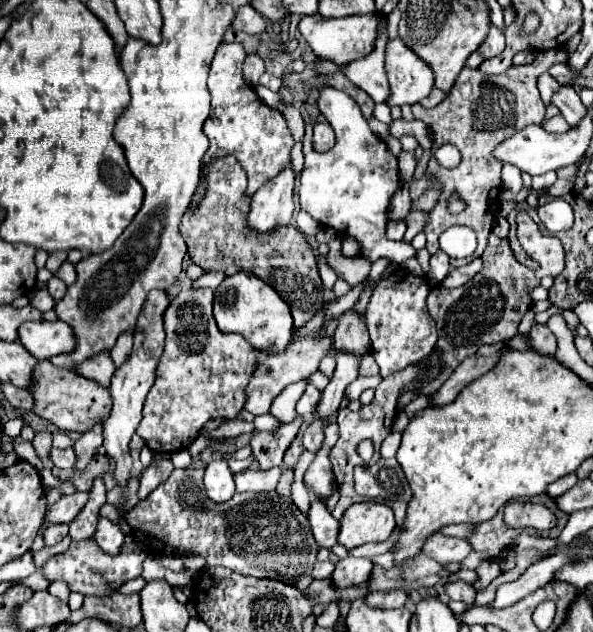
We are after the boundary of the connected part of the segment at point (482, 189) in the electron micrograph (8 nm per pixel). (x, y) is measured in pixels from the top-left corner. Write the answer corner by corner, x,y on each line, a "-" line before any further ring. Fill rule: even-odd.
565,47
551,49
551,51
539,51
537,59
531,65
523,65
523,67
513,65
503,75
483,75
479,69
463,67
463,71
459,73
459,77
457,77
453,89
449,91
447,99
443,99
437,107
425,109
421,103
415,103
411,107
413,117
427,123
427,127
431,129
433,149
437,149
445,143
451,143
461,151
459,167
445,169
445,167
439,165
439,161
435,157
431,157
429,165
427,165
427,171
421,175
421,179
411,179
409,181
409,195
411,195
413,201
417,201
435,183
441,185
439,201
427,213
429,219
427,219
425,229
423,229
423,233
427,235
427,251
429,253
437,251
437,239
447,227
467,225
477,233
479,247
471,257
453,261
453,263
457,263
453,267
467,265
471,259
481,257
481,253
487,247
491,225
493,225
493,219
495,219
495,213
497,213
497,207
499,207
497,197
499,197
499,189
501,189
501,169
503,169
503,163
499,163
495,159
495,155
491,155
491,151
495,151
495,147
499,143
503,143
503,139
509,139
511,135
515,135
523,127
543,123
545,105
539,97
537,77
541,73
545,73
553,63
565,63
567,57
569,57
569,51
-
453,191
457,191
467,201
467,209
461,215
451,215
447,211
447,197

